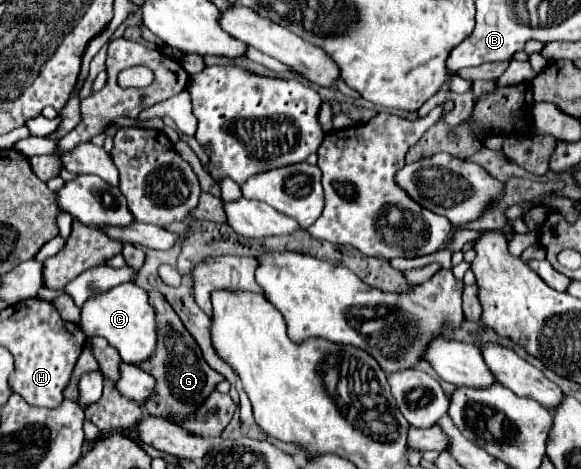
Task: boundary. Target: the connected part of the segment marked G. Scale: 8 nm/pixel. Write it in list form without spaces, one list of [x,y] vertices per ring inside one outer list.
[[[149,291],[149,303],[157,321],[157,349],[149,361],[141,363],[141,369],[155,377],[155,389],[153,397],[147,401],[147,409],[153,417],[181,423],[201,407],[201,401],[205,401],[209,393],[215,391],[217,383],[223,381],[223,375],[205,363],[197,341],[193,341],[191,333],[185,329],[173,307],[165,301],[165,297],[161,297],[159,291]]]

